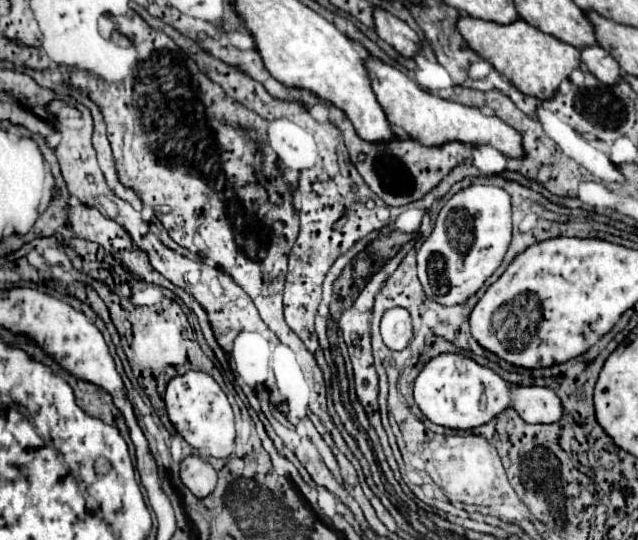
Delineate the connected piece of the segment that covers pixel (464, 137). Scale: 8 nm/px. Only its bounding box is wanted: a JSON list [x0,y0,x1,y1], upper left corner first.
[365,57,525,159]

